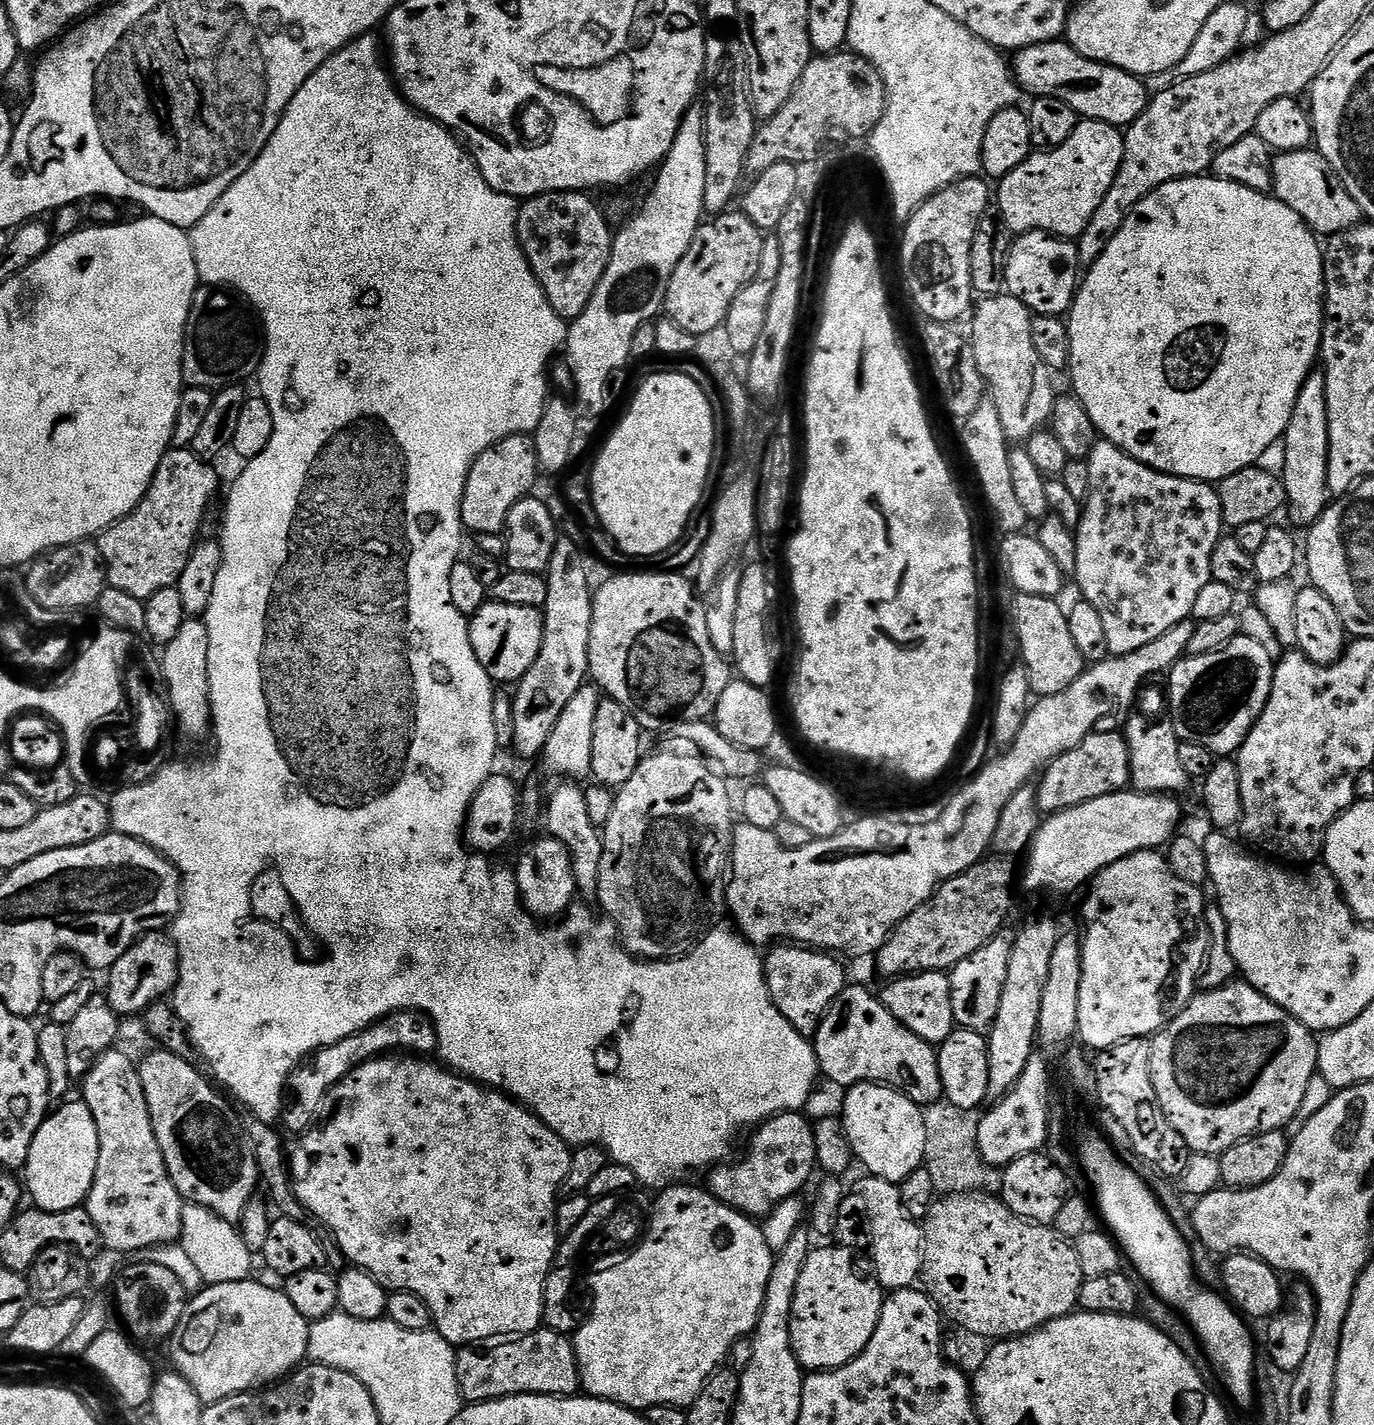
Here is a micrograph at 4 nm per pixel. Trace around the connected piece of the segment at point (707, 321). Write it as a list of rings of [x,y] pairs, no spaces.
[[[729,210],[713,215],[707,222],[701,223],[699,230],[694,234],[694,242],[690,242],[690,250],[682,254],[682,262],[674,266],[674,274],[670,274],[670,286],[666,286],[666,298],[662,309],[663,315],[669,320],[678,322],[686,334],[694,334],[704,338],[711,332],[719,333],[724,327],[726,314],[730,314],[730,306],[734,298],[758,274],[758,266],[762,262],[762,246],[765,233],[746,218],[743,211]]]

